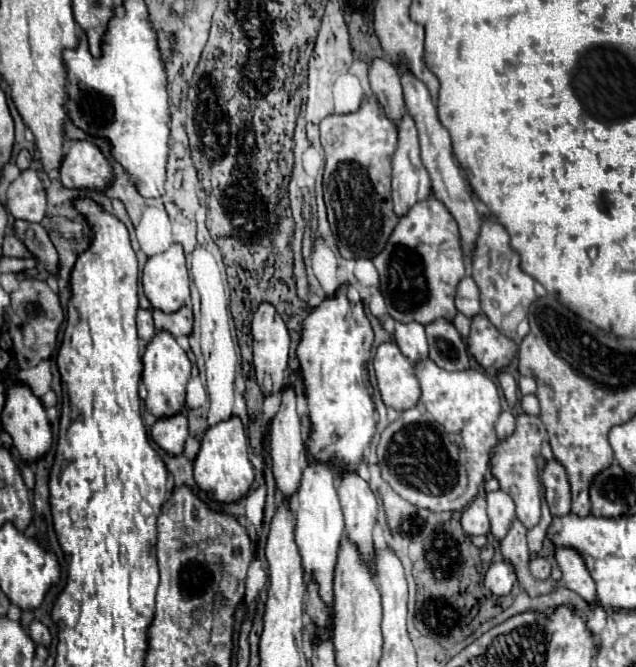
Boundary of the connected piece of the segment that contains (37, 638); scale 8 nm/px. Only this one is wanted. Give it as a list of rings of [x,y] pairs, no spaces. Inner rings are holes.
[[[33,621],[33,623],[29,625],[29,633],[31,633],[31,639],[33,639],[35,643],[49,647],[49,643],[51,643],[51,633],[49,633],[49,629],[47,629],[41,621]]]

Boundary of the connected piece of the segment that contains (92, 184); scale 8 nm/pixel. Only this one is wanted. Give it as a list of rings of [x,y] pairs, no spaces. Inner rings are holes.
[[[73,141],[65,149],[59,179],[69,189],[105,189],[111,179],[111,169],[95,145]]]

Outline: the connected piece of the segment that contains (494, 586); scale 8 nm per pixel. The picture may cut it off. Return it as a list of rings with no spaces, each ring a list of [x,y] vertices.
[[[509,561],[493,563],[485,573],[485,587],[489,587],[489,591],[495,595],[509,595],[515,581],[517,581],[517,575]]]

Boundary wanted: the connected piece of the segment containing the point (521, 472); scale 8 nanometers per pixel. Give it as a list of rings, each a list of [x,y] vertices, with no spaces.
[[[519,415],[515,433],[509,439],[497,443],[497,447],[493,449],[493,459],[491,459],[493,475],[499,479],[501,489],[513,497],[515,507],[517,507],[517,519],[527,529],[533,529],[539,523],[539,519],[541,519],[539,475],[537,475],[537,461],[535,461],[535,457],[539,455],[541,441],[545,437],[547,437],[547,429],[545,429],[545,425],[543,425],[543,421],[539,417]]]

